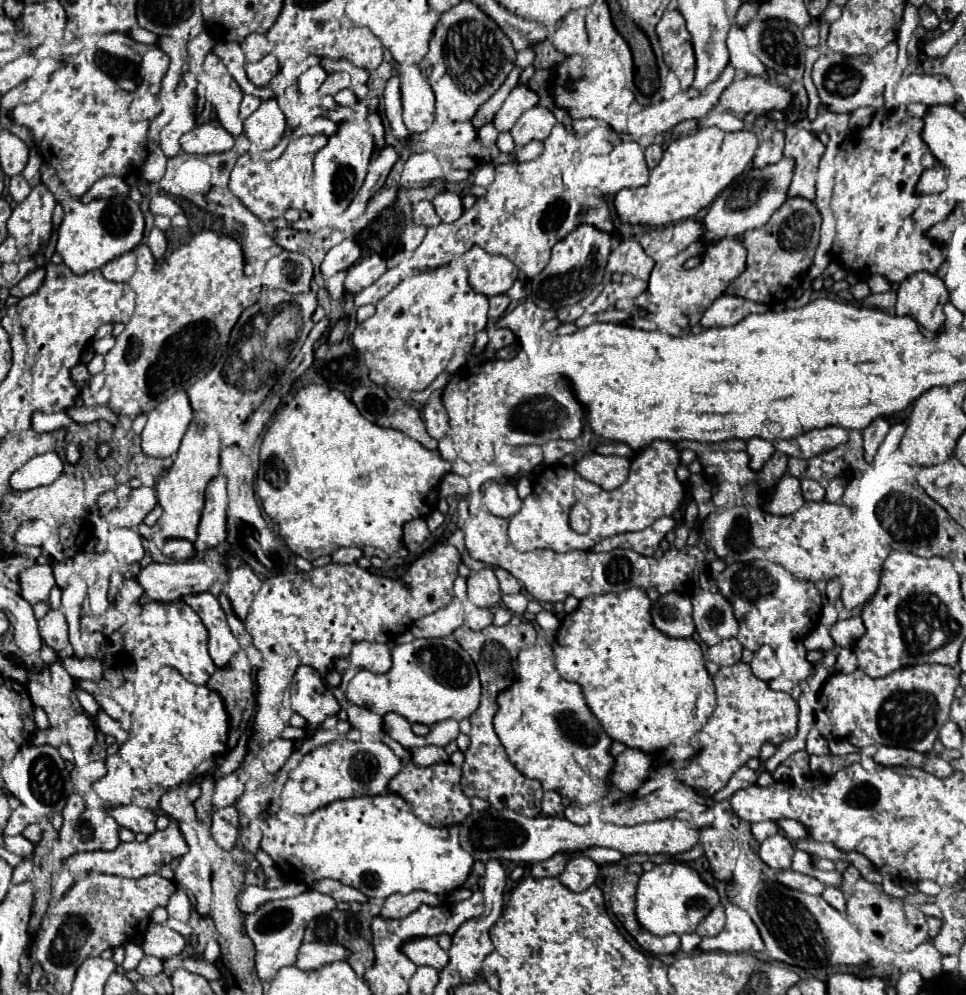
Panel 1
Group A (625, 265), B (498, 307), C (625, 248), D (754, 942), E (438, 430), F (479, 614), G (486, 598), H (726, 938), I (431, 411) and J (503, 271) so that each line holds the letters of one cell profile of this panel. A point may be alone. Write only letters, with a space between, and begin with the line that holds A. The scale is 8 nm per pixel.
A C
B
D H
E I
F
G
J

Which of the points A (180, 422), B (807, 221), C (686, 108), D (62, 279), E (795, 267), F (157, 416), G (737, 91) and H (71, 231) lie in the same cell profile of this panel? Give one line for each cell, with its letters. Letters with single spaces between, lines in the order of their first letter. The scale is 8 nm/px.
A F
B E
C
D
G
H

